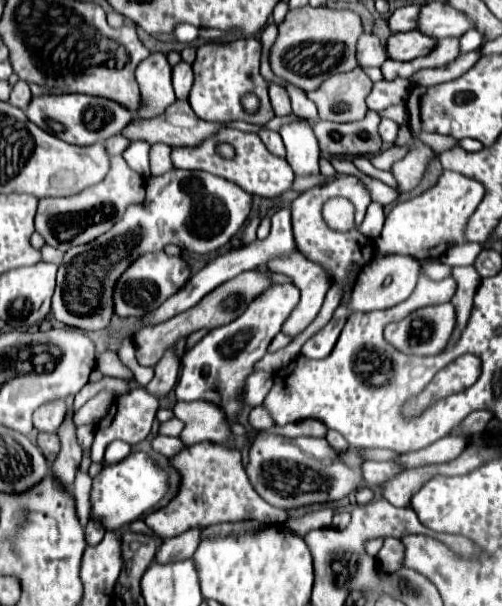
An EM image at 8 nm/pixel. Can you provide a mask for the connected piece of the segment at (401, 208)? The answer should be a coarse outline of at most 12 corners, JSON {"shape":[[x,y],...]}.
{"shape":[[478,180],[438,184],[386,216],[378,254],[440,258],[466,244]]}

